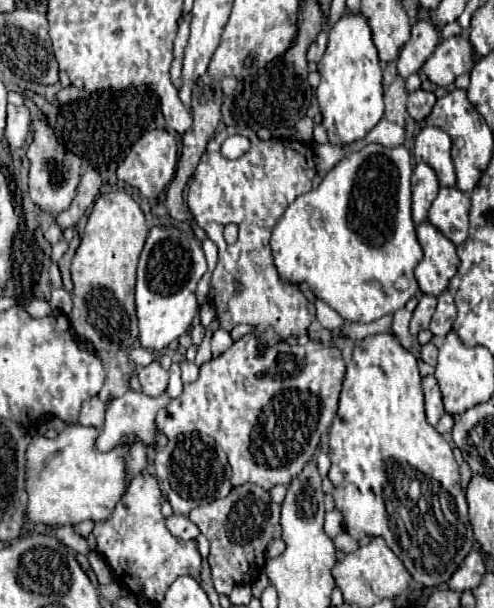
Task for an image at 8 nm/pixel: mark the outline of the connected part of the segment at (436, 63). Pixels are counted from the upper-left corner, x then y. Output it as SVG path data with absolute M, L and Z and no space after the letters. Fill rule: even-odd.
M454 36L440 40L432 56L422 66L422 72L434 84L446 88L454 82L456 76L468 72L472 66L474 66L474 58L472 58L470 42L464 40L462 36Z

